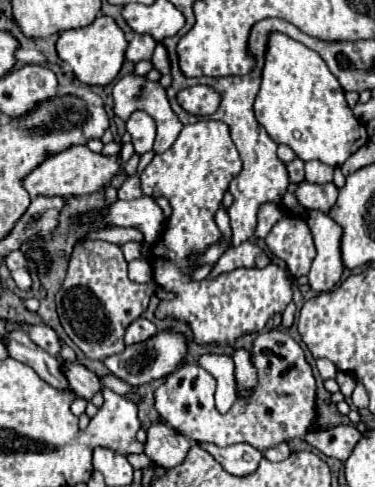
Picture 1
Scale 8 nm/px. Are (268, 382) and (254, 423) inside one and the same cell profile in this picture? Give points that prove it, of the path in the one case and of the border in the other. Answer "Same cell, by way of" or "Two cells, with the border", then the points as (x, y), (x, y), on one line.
Same cell, by way of (251, 418)

